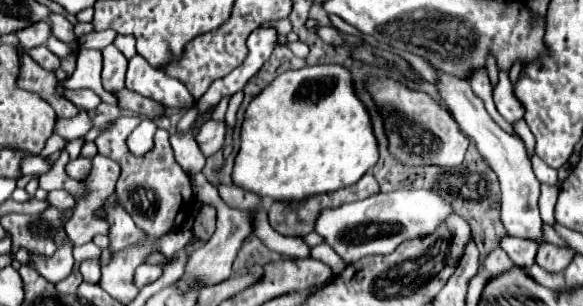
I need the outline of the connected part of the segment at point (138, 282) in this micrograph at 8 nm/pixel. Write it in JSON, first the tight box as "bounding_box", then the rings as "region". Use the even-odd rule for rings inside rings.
{"bounding_box":[134,265,162,289],"region":[[[140,265],[134,273],[134,285],[138,289],[142,289],[144,285],[152,283],[156,277],[162,275],[162,267],[154,267],[154,265]]]}

